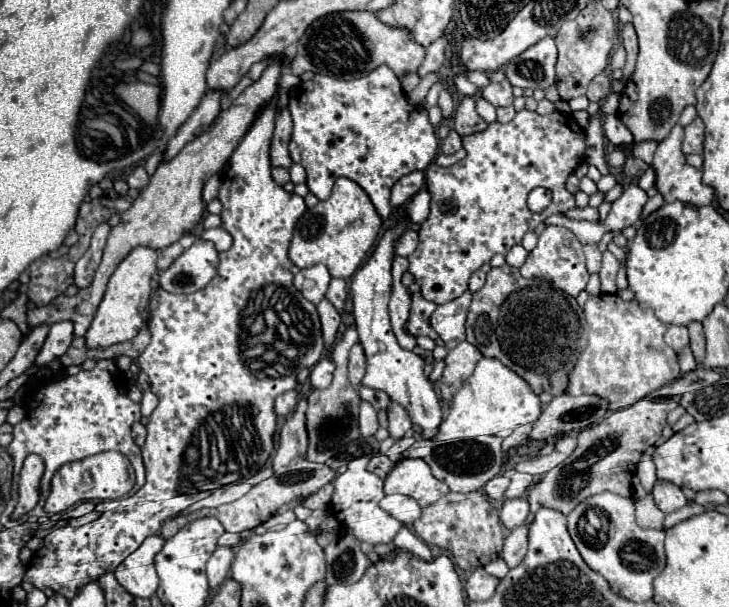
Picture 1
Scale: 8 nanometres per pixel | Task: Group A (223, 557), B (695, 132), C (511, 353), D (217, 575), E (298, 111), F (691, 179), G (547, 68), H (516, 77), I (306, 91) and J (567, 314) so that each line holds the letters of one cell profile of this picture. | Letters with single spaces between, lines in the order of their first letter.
A D
B
C J
E I
F
G H

